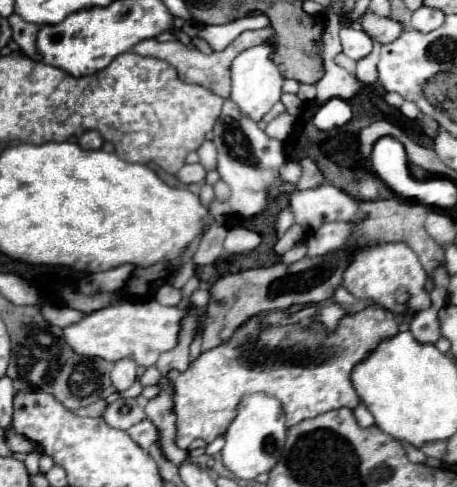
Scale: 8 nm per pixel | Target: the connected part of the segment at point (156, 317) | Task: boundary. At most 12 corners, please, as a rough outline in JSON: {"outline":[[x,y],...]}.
{"outline":[[111,305],[63,329],[83,357],[151,367],[187,311]]}

